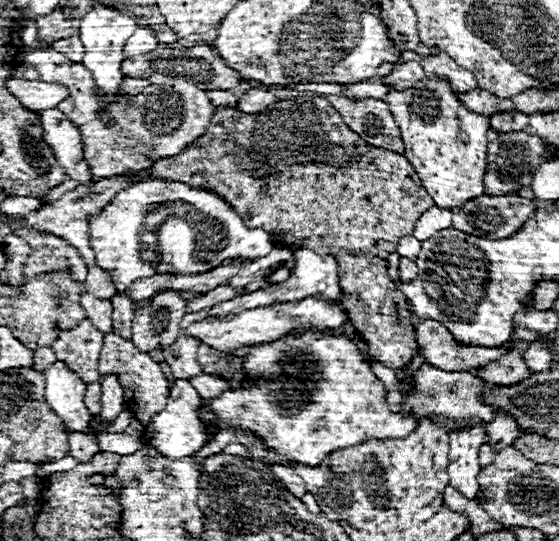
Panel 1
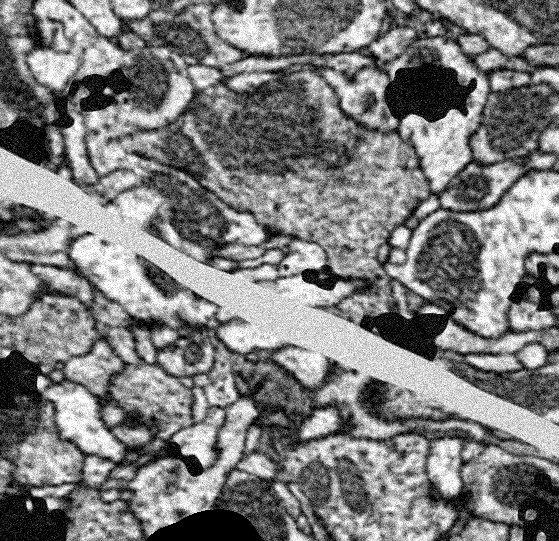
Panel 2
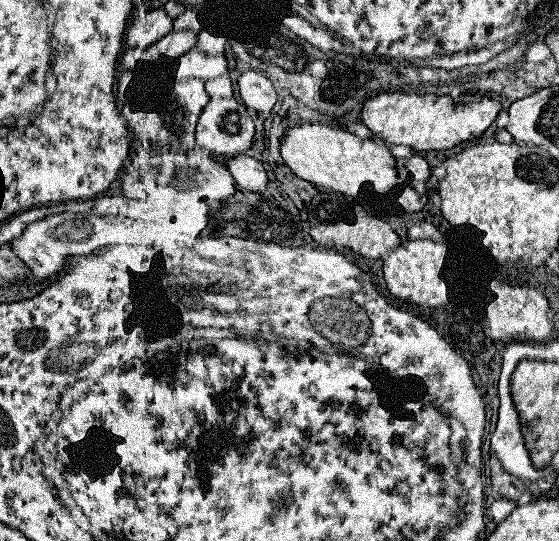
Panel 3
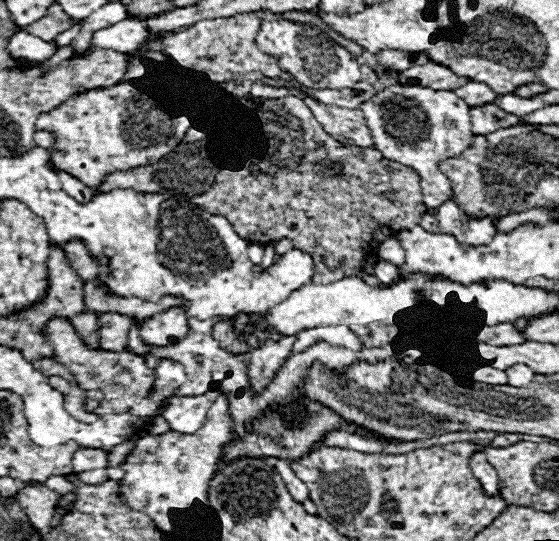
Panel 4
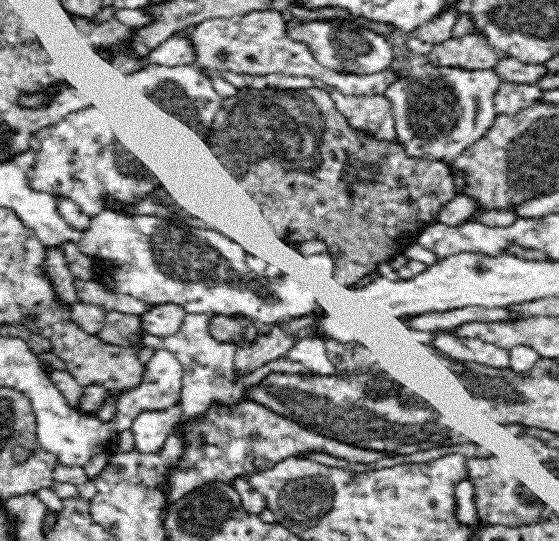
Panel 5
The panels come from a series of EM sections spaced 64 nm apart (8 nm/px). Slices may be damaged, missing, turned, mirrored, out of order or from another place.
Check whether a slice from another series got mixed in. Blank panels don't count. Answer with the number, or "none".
3

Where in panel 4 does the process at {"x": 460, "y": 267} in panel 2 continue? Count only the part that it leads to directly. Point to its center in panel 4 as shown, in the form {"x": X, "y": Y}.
{"x": 542, "y": 261}

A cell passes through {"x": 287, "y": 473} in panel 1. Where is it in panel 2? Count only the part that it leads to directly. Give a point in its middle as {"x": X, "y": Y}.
{"x": 290, "y": 503}

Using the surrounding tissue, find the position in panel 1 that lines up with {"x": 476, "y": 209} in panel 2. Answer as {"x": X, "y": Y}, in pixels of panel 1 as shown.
{"x": 483, "y": 237}

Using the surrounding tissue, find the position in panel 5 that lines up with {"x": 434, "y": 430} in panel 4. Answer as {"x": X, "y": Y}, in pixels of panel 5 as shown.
{"x": 410, "y": 442}

